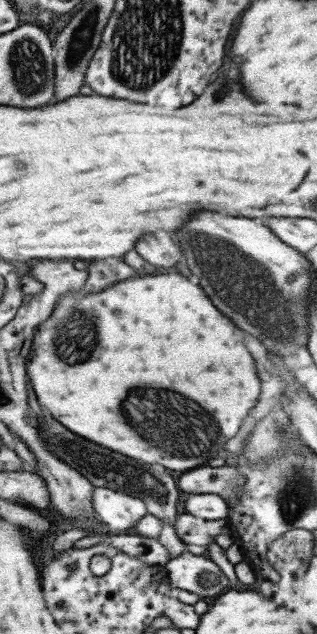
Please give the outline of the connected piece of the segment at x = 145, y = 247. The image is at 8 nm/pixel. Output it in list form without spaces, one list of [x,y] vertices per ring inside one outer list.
[[[148,232],[140,236],[134,249],[146,262],[152,262],[156,266],[176,265],[181,256],[179,249],[172,246],[170,236],[166,236],[164,232]]]

